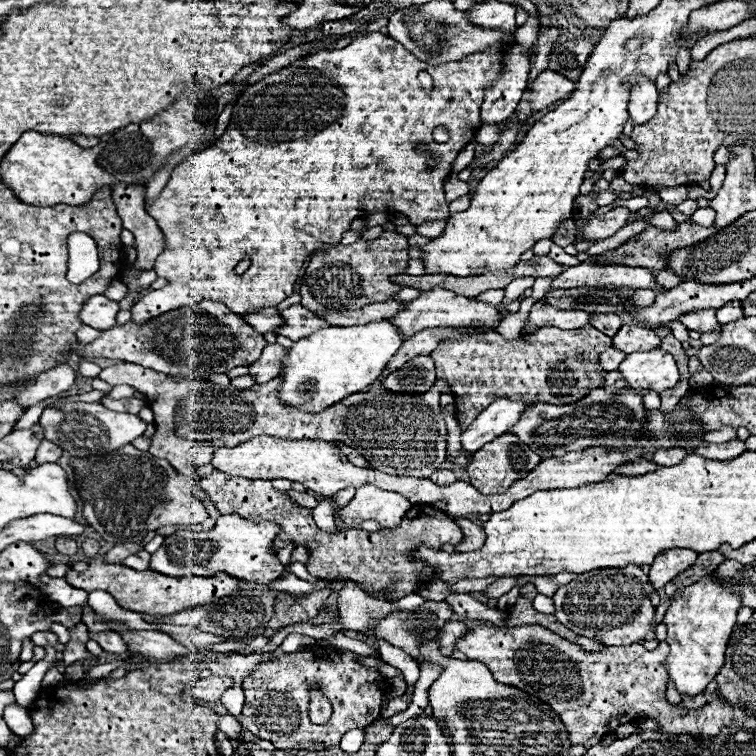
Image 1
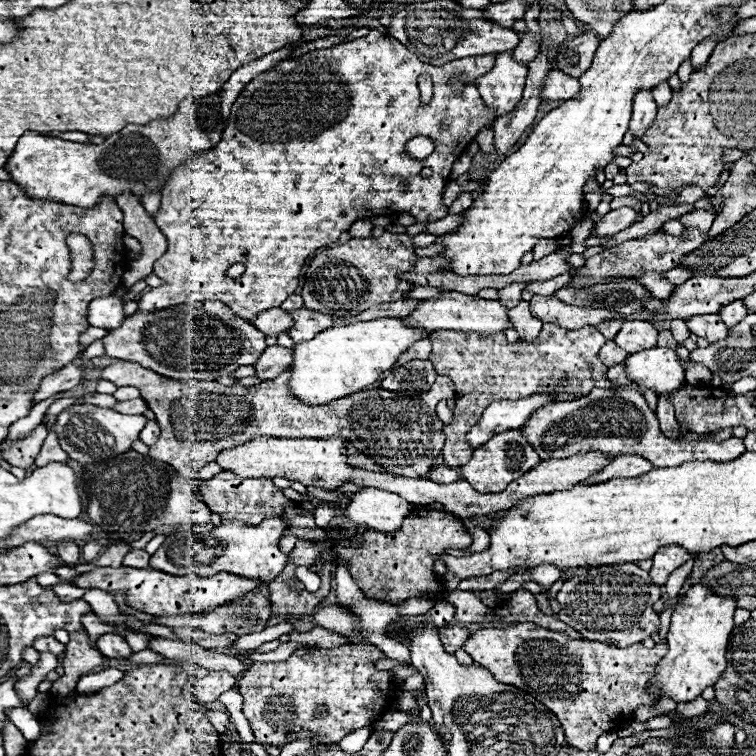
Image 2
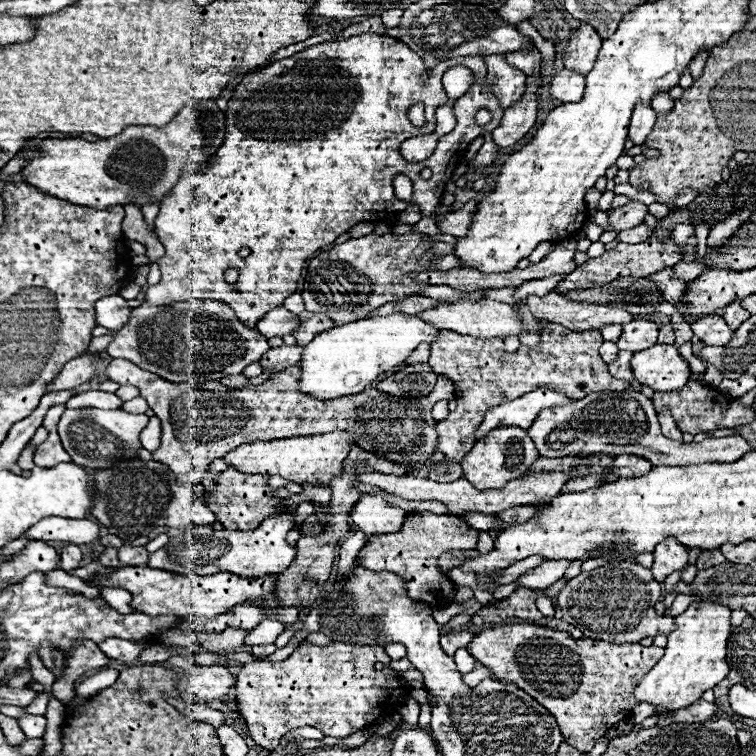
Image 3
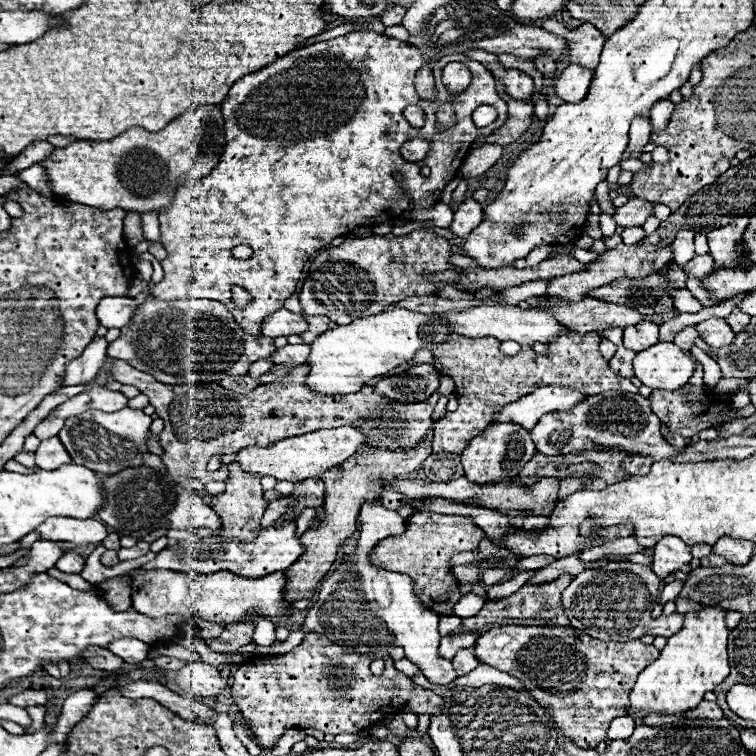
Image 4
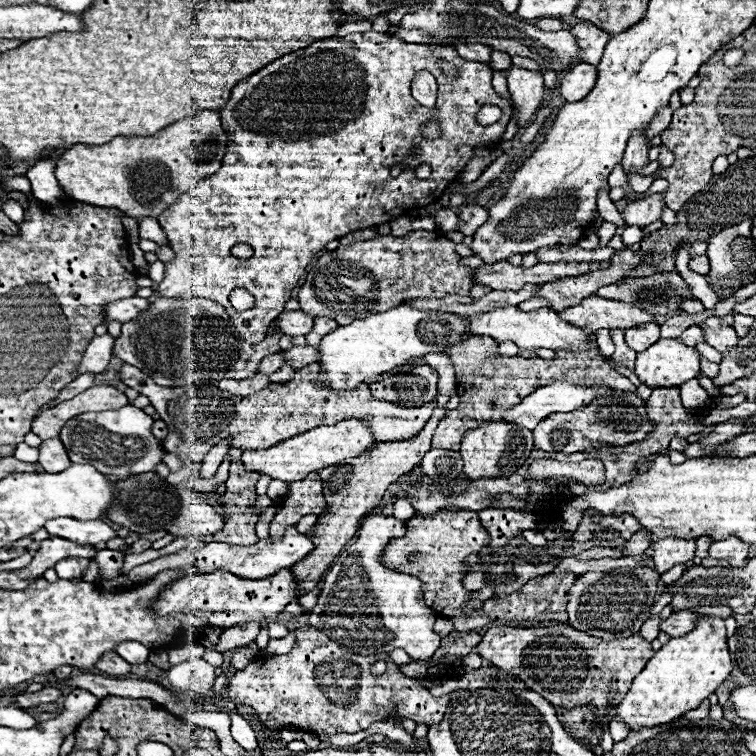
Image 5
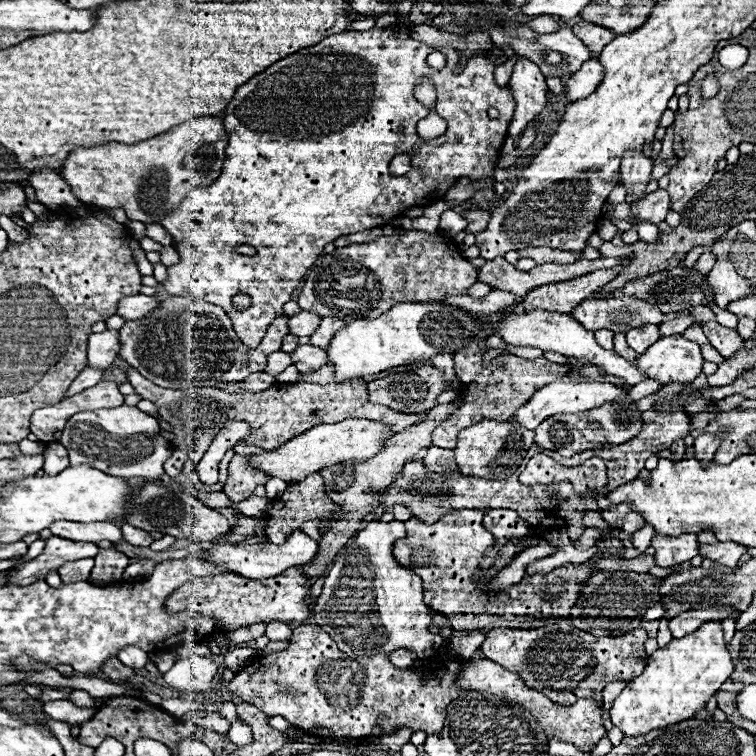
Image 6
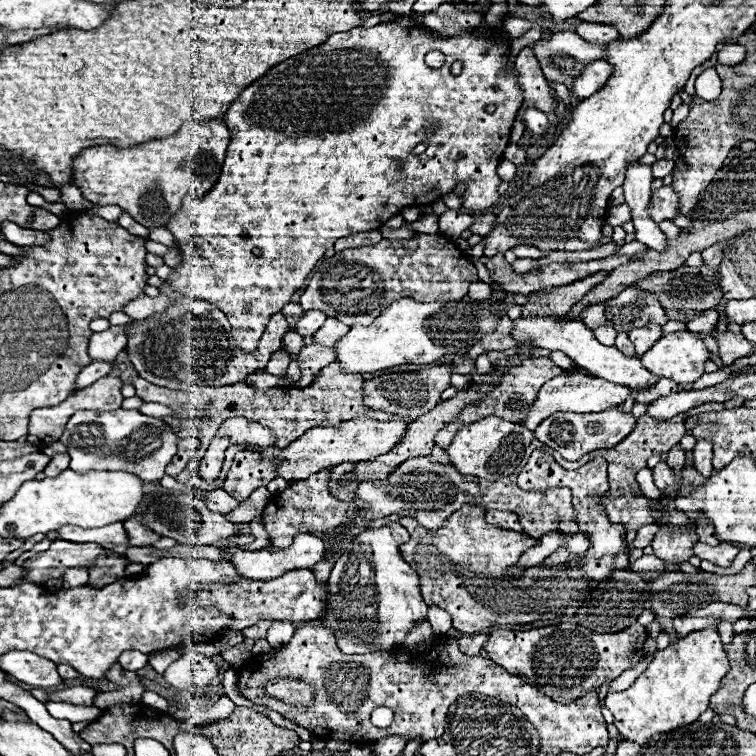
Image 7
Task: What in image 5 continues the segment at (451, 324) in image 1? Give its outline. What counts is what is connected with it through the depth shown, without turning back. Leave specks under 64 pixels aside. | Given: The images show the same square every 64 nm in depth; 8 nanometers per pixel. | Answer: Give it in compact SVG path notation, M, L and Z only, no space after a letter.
M518 306L498 308L486 314L476 314L468 320L468 332L472 336L490 336L496 342L514 342L520 348L550 348L550 350L574 350L574 352L586 352L592 348L592 342L588 340L588 334L566 320L558 316L558 312L550 308L538 308L534 312L522 312Z

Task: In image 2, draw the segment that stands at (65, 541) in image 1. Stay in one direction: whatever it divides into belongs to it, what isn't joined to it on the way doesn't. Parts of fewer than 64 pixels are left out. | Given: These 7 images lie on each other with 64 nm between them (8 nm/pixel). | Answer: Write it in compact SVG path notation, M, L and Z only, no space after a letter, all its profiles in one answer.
M74 542L58 544L58 556L64 560L66 566L76 566L80 562L80 546Z

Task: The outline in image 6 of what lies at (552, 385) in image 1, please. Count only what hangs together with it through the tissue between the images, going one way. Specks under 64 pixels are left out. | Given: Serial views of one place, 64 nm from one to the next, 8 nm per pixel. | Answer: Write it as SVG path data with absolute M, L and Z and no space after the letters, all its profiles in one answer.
M474 340L466 348L462 348L458 354L454 354L454 372L462 380L460 394L464 396L464 406L458 408L444 424L440 424L434 434L432 434L432 444L438 448L452 450L456 446L456 436L462 428L468 428L484 418L492 418L498 422L508 422L518 408L522 408L532 394L542 388L544 384L570 376L570 378L582 378L582 380L602 380L602 382L612 382L616 386L622 386L630 390L628 384L624 384L616 376L604 376L596 366L592 368L590 364L582 364L578 360L568 360L566 366L558 366L546 358L536 358L536 360L524 360L518 356L496 356L492 358L490 366L482 366L482 354L484 354L484 344L482 340Z

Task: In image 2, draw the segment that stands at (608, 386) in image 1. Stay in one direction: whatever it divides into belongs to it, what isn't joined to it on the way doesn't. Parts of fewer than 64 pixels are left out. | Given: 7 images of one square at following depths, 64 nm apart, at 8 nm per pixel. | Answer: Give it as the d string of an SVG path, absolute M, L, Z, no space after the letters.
M624 360L620 362L620 366L616 364L616 366L612 366L612 368L608 370L608 378L610 378L612 382L616 382L618 386L628 386L628 384L632 384L632 380L628 380L628 376L624 374Z

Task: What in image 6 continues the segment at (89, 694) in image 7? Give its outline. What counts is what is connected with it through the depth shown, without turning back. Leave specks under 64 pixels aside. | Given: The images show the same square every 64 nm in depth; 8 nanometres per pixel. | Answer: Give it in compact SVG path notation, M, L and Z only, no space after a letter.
M46 688L38 698L34 698L36 702L50 702L50 700L70 700L70 692L64 690L54 690L54 688Z

